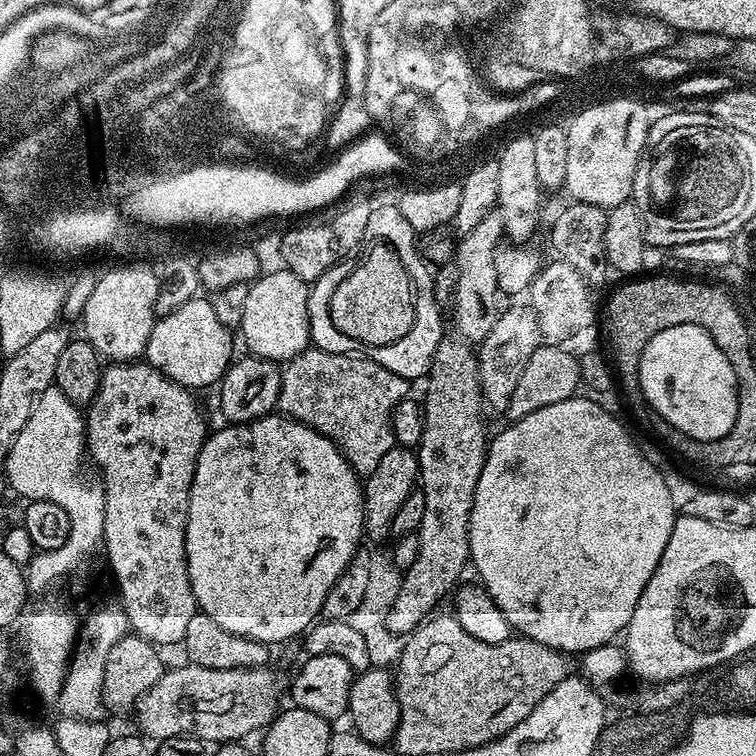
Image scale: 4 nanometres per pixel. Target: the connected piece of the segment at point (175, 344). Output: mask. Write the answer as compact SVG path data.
M195 298L178 306L170 314L159 317L150 330L150 342L146 342L143 359L163 376L178 382L189 390L219 385L234 359L233 333L214 315L211 299Z

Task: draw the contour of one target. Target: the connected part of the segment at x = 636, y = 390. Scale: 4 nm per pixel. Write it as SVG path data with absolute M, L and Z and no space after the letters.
M640 276L629 279L628 282L618 287L610 296L606 306L606 338L612 344L613 352L610 352L614 372L617 377L619 391L622 396L626 396L627 404L633 414L640 420L647 419L648 407L647 400L644 399L644 392L641 390L641 358L645 346L649 344L650 338L661 333L662 330L672 329L676 325L694 325L704 328L710 333L711 338L720 338L726 326L726 304L733 298L729 291L724 291L721 285L708 282L698 282L696 280L672 280L670 278L660 278L650 276L644 278Z

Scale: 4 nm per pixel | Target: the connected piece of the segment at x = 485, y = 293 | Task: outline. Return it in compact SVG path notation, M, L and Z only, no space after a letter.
M493 210L486 214L486 218L482 218L482 222L478 222L478 226L474 226L470 231L463 233L459 237L458 243L454 248L454 275L456 281L452 287L452 295L450 297L450 305L452 304L452 320L450 316L450 324L456 327L455 335L461 340L469 342L481 342L484 340L490 330L493 329L502 311L502 293L498 286L498 270L496 269L496 253L501 247L502 241L505 239L504 230L504 214L499 210Z

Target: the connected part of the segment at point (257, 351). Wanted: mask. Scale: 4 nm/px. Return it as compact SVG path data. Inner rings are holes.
M290 271L268 272L256 277L248 285L246 310L242 310L242 322L238 329L244 335L244 344L253 356L267 360L287 362L293 360L310 344L308 325L309 285Z

